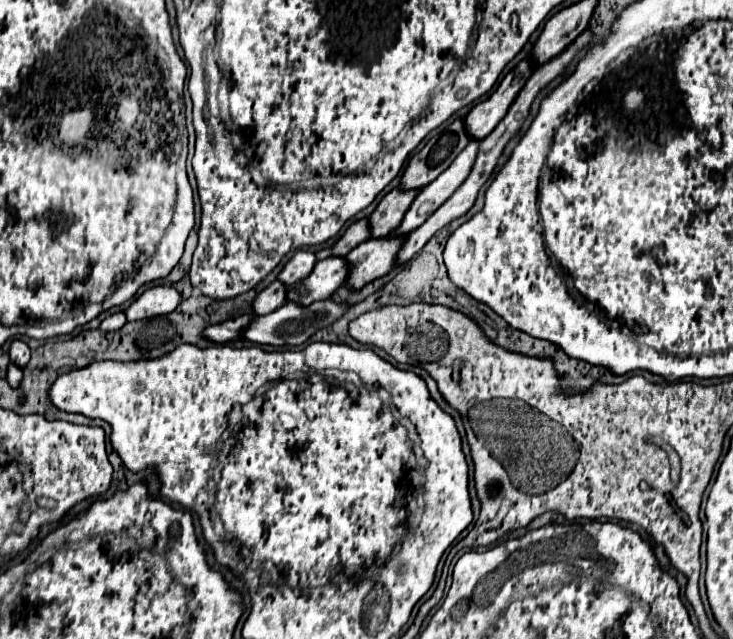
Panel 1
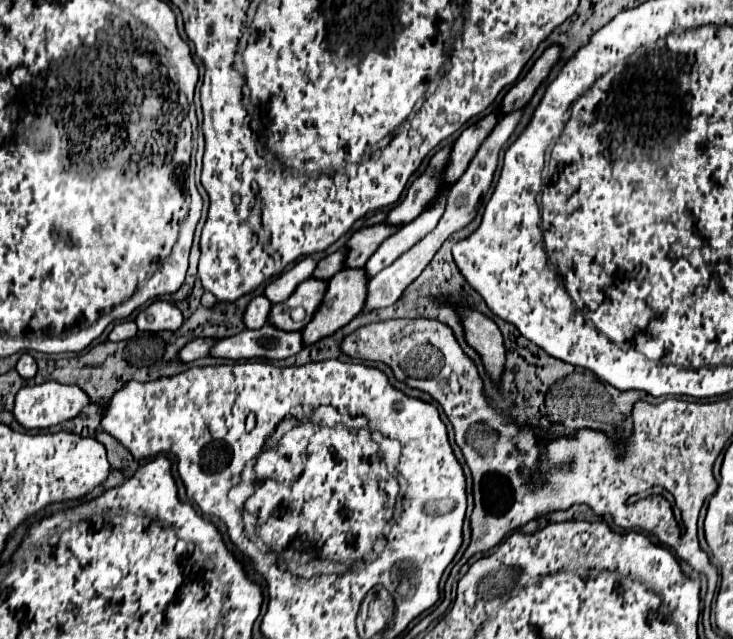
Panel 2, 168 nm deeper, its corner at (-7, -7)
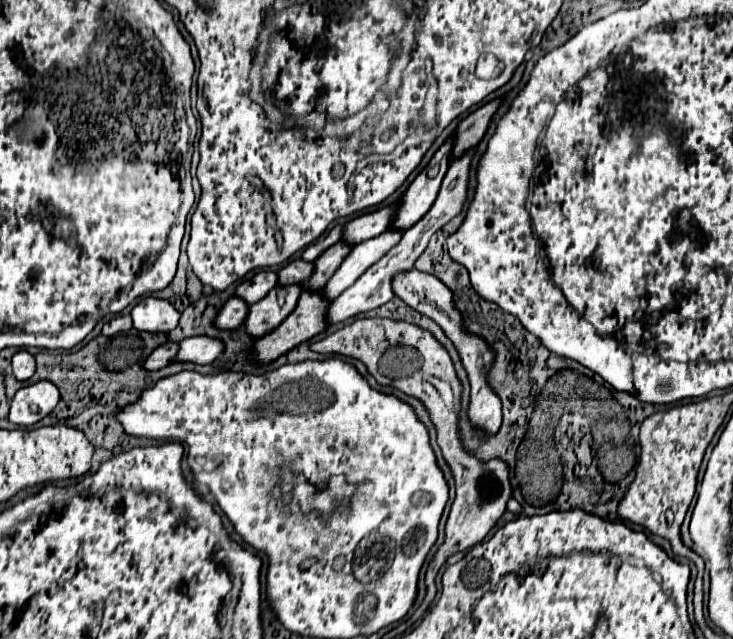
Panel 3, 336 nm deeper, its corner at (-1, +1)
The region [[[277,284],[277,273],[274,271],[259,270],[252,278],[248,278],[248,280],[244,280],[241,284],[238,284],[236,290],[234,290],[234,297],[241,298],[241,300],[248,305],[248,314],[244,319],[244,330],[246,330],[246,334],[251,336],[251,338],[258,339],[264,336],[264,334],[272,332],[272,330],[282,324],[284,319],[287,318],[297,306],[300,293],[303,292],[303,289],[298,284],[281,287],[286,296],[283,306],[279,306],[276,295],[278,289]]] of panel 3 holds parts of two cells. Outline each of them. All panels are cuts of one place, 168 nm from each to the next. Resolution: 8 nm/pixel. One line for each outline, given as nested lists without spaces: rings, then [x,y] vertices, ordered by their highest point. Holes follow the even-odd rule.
[[[259,270],[252,278],[244,280],[236,286],[234,297],[241,298],[246,305],[251,306],[254,303],[262,301],[272,289],[278,289],[277,273],[268,270]]]
[[[298,284],[281,287],[285,292],[285,303],[279,306],[277,289],[272,289],[262,301],[248,306],[248,314],[244,319],[244,330],[251,338],[258,339],[280,326],[285,318],[297,306],[303,289]]]

